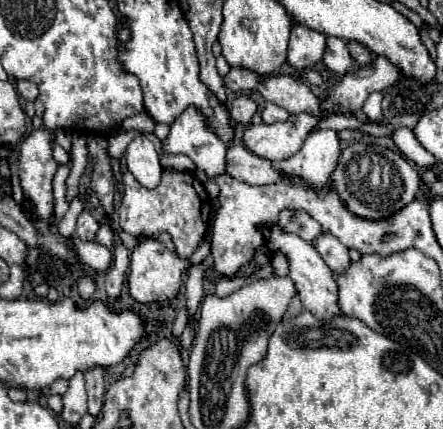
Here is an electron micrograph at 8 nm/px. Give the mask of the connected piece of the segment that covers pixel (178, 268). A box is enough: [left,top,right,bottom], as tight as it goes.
[128,238,184,308]

